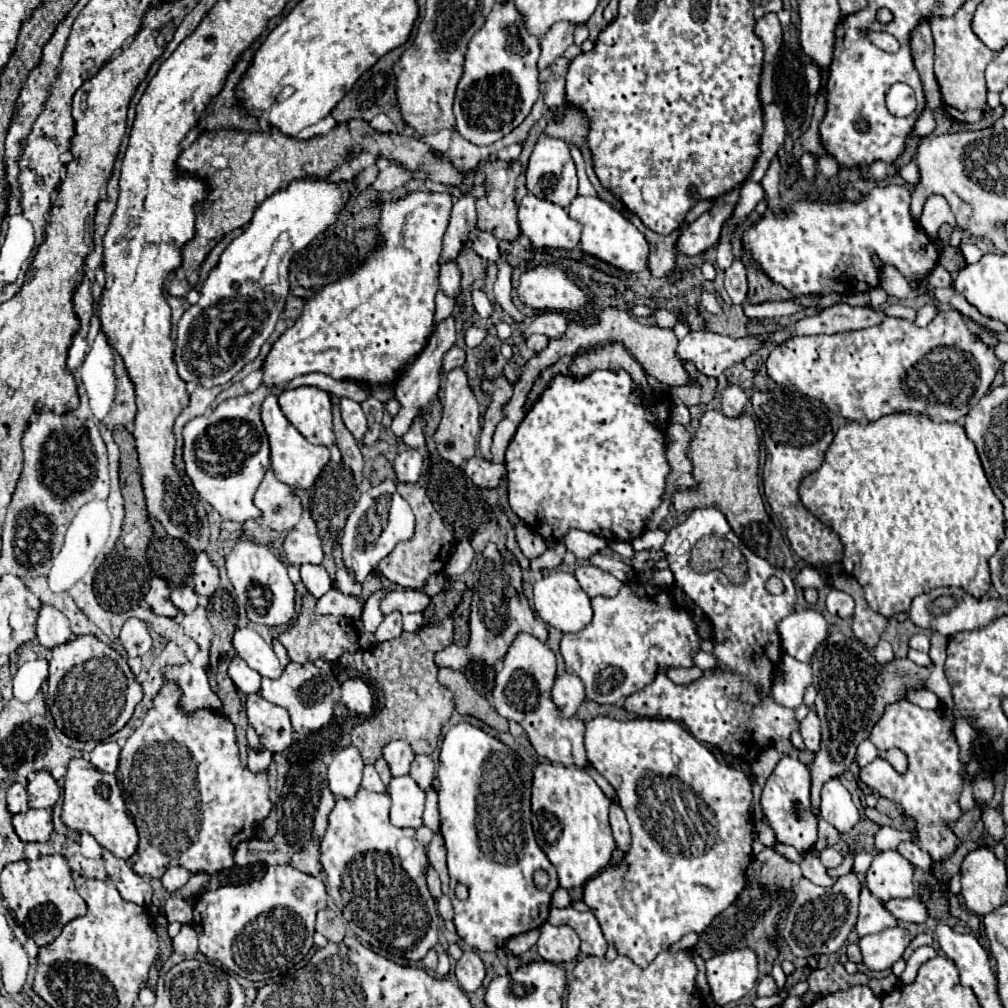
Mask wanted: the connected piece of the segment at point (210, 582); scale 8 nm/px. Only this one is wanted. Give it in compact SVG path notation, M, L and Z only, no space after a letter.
M199 554L193 564L193 588L199 596L211 596L219 586L219 570L209 562L207 554Z

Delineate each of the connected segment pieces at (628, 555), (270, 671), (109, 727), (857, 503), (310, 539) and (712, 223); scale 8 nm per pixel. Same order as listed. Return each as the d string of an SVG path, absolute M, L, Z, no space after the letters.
M607 540L612 550L618 553L623 559L630 560L634 554L634 550L629 542L617 542L617 540Z
M237 628L233 636L233 648L261 676L271 678L271 680L281 676L283 668L271 644L267 644L253 628Z
M77 636L49 654L49 692L47 706L57 728L75 740L101 742L121 730L135 706L143 698L143 690L129 670L127 662L95 636Z
M889 414L889 416L883 416L877 422L871 422L867 426L849 422L843 428L837 430L837 434L835 434L835 438L833 438L833 442L831 442L831 446L825 454L825 460L823 460L821 468L817 468L815 472L809 472L801 480L799 498L801 498L801 504L815 518L819 518L825 526L829 526L839 536L839 542L843 544L843 560L841 560L843 570L847 574L851 574L861 584L867 604L883 616L893 616L897 612L909 610L915 596L919 596L923 592L929 592L933 588L939 588L939 586L963 586L971 592L971 596L985 596L991 588L991 574L989 574L989 564L987 562L997 552L997 546L1005 536L1003 504L991 492L991 484L989 484L989 480L983 472L983 466L979 462L975 444L965 436L963 426L959 426L955 422L935 424L931 418L915 416L915 414Z
M297 528L289 530L285 536L281 554L287 558L289 564L301 566L301 564L321 564L323 560L323 550L321 550L321 540L317 534L307 534Z
M735 188L733 192L719 196L715 200L715 206L703 216L699 216L693 224L687 224L675 242L677 252L685 256L697 256L703 254L707 248L715 246L721 234L721 226L731 216L737 198L739 198L739 190Z

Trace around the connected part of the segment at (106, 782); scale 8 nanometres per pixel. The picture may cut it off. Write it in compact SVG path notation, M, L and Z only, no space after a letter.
M73 758L67 768L65 784L63 784L63 812L61 820L67 828L75 832L91 834L101 848L113 852L117 858L131 858L137 850L137 828L133 816L127 812L121 790L113 774L99 772L89 760Z

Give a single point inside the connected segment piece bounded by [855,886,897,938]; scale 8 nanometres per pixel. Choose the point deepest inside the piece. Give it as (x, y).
(873, 917)

